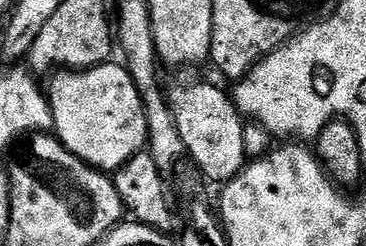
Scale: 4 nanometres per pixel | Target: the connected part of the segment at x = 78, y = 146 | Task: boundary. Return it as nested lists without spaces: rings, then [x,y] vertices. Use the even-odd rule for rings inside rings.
[[[110,62],[97,68],[61,70],[52,77],[49,88],[47,86],[57,139],[71,154],[106,174],[122,168],[136,152],[146,147],[149,138],[145,103],[128,67],[118,64]]]

